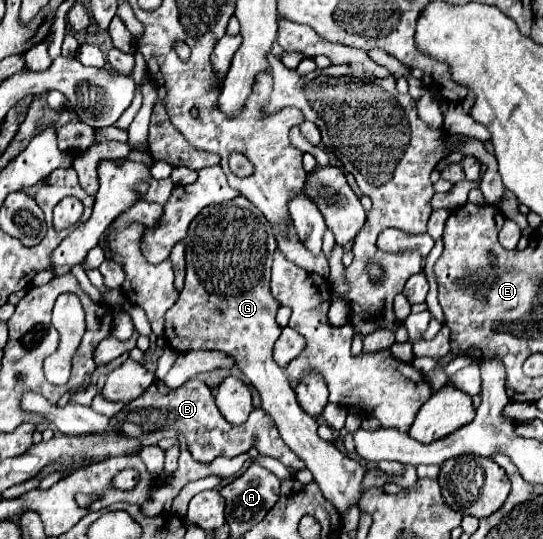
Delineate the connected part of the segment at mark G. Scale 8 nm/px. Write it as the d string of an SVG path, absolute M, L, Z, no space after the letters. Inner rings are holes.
M239 196L239 198L235 198L235 200L229 200L229 202L223 202L223 204L215 204L215 206L203 208L203 210L195 216L195 220L191 222L191 226L189 226L189 232L187 232L187 236L185 236L185 246L187 246L187 280L185 280L185 288L181 290L181 296L179 296L179 300L175 302L175 306L165 314L165 326L167 326L167 342L169 342L169 346L175 348L177 352L189 352L189 350L223 350L225 354L229 354L229 356L237 362L237 368L249 378L249 382L251 382L251 384L257 388L257 392L261 394L263 410L273 418L273 422L275 422L275 426L277 426L277 430L279 430L283 442L285 442L285 444L287 444L287 446L307 464L307 468L311 470L311 474L313 474L313 478L315 478L315 482L317 482L321 494L323 494L339 512L345 512L345 508L349 508L351 504L357 504L357 502L359 502L359 498L361 498L361 490L359 490L359 488L361 488L361 480L363 480L367 468L365 468L357 458L351 458L351 456L339 452L331 442L325 442L325 440L321 440L321 438L317 436L317 426L319 426L317 420L311 418L311 416L297 404L295 390L291 388L291 384L289 384L289 380L287 380L283 368L277 366L277 362L273 360L273 346L275 346L277 338L281 336L281 326L275 322L275 314L277 314L279 302L273 298L273 294L271 294L271 290L269 290L271 262L273 262L273 252L275 252L275 248L277 248L277 242L275 242L275 234L273 234L271 224L265 220L265 216L261 214L261 210L257 210L245 196Z

